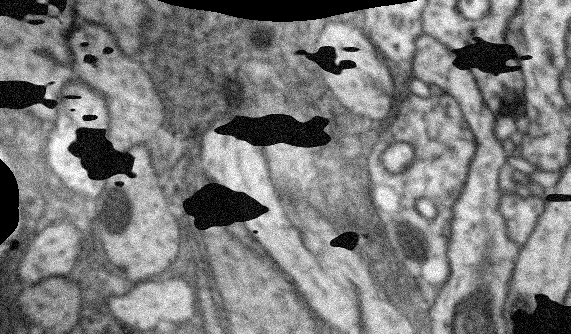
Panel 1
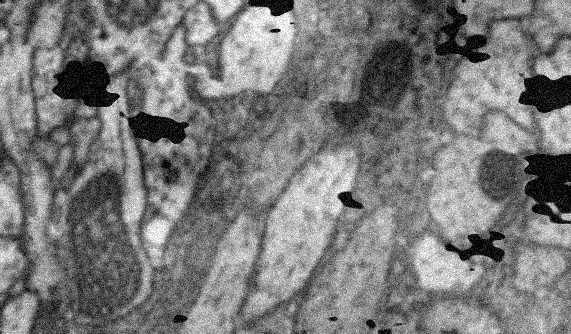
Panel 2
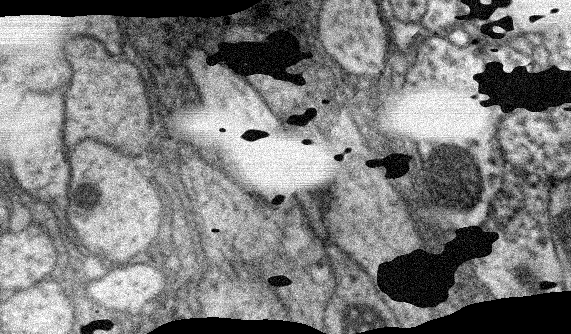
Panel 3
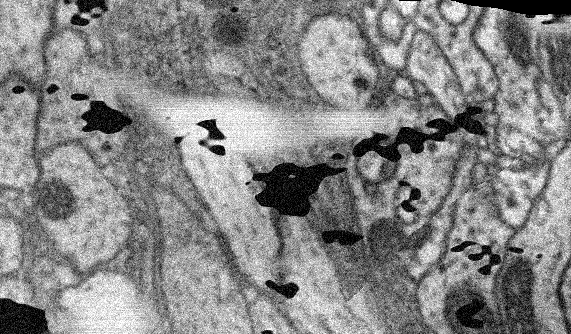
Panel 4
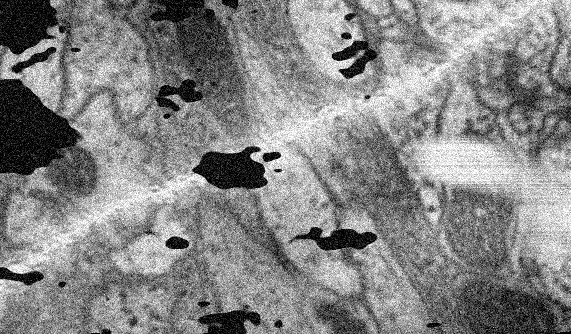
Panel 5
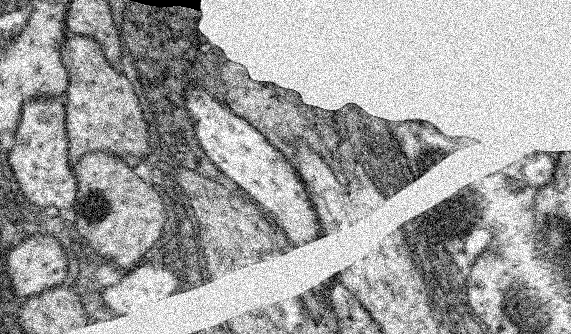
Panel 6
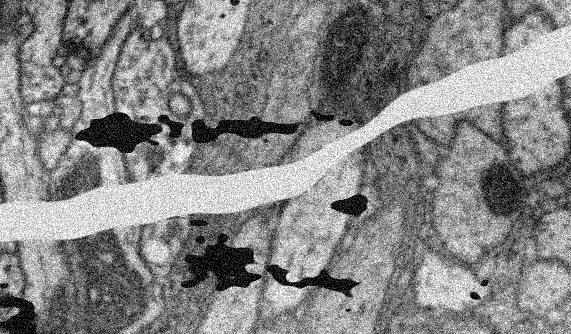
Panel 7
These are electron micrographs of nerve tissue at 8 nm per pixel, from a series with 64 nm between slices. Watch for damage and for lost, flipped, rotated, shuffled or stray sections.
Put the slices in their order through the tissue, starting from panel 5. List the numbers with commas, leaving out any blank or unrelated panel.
5, 2, 7, 1, 4, 6, 3

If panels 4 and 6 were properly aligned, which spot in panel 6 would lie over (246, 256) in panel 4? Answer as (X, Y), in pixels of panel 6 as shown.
(291, 233)

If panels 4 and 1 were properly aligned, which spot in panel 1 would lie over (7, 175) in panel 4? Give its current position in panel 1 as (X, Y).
(74, 186)

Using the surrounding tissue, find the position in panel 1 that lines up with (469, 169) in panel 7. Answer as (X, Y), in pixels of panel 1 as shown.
(145, 191)

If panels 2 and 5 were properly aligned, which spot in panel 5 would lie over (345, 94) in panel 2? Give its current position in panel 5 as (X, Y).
(248, 68)

